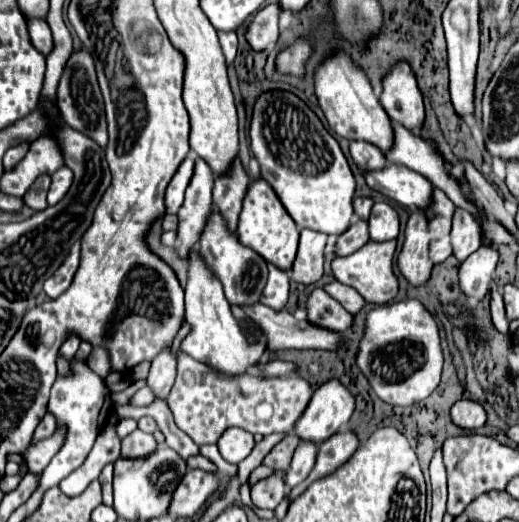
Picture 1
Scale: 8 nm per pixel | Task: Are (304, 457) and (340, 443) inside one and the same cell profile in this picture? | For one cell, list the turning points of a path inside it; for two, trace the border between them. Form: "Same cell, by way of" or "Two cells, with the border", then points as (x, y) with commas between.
Two cells, with the border (288, 491), (297, 487), (308, 477), (315, 465), (318, 446)

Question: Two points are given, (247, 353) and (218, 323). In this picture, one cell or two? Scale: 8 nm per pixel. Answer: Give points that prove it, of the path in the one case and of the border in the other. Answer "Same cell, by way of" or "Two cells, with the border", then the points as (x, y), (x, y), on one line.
Same cell, by way of (228, 344)

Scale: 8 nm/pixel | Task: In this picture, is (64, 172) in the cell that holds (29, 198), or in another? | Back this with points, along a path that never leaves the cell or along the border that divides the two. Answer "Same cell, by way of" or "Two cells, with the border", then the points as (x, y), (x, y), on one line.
Two cells, with the border (49, 207), (47, 203), (47, 192), (51, 185), (51, 176)

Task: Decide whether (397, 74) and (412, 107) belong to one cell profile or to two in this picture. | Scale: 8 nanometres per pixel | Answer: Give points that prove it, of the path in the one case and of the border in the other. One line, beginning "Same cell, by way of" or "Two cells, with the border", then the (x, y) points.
Same cell, by way of (402, 93)

